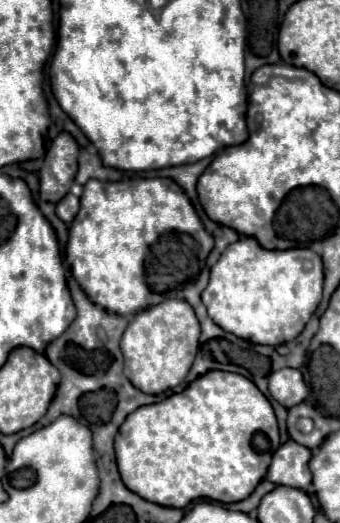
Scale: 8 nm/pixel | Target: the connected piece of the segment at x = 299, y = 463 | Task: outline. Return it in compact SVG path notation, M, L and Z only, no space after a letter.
M287 440L277 448L277 452L273 452L273 462L269 466L267 480L271 480L273 484L305 490L311 484L311 472L307 466L309 458L309 448Z

